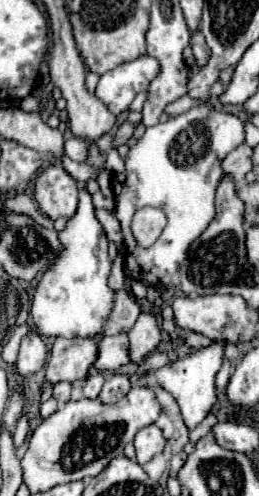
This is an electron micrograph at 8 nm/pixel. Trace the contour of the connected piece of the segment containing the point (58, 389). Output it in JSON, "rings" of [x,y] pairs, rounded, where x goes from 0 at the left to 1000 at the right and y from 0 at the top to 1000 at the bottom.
{"rings":[[[236,768],[236,772],[220,772],[220,776],[205,780],[205,804],[220,804],[228,817],[259,813],[259,808],[266,808],[266,796],[274,796],[274,772]]]}

